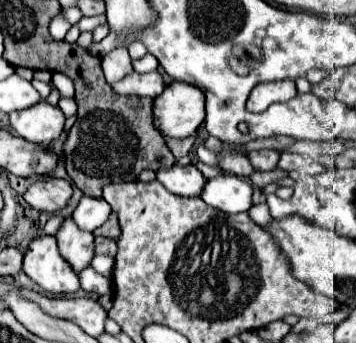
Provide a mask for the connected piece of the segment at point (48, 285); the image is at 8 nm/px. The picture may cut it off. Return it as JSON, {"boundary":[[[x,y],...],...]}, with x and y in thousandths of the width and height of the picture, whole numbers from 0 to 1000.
{"boundary":[[[101,691],[67,738],[62,790],[135,860],[191,860],[225,843],[219,802],[163,738],[157,691]]]}

